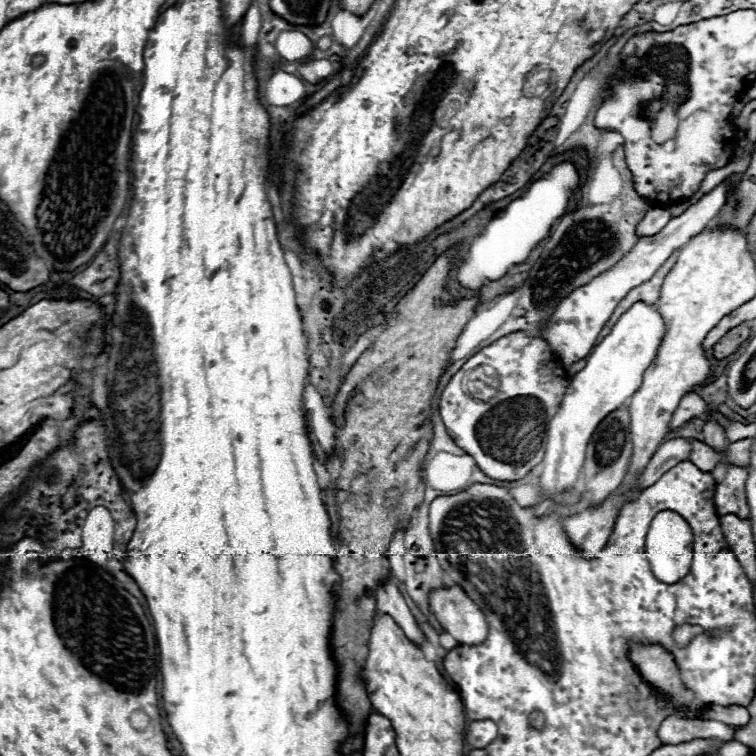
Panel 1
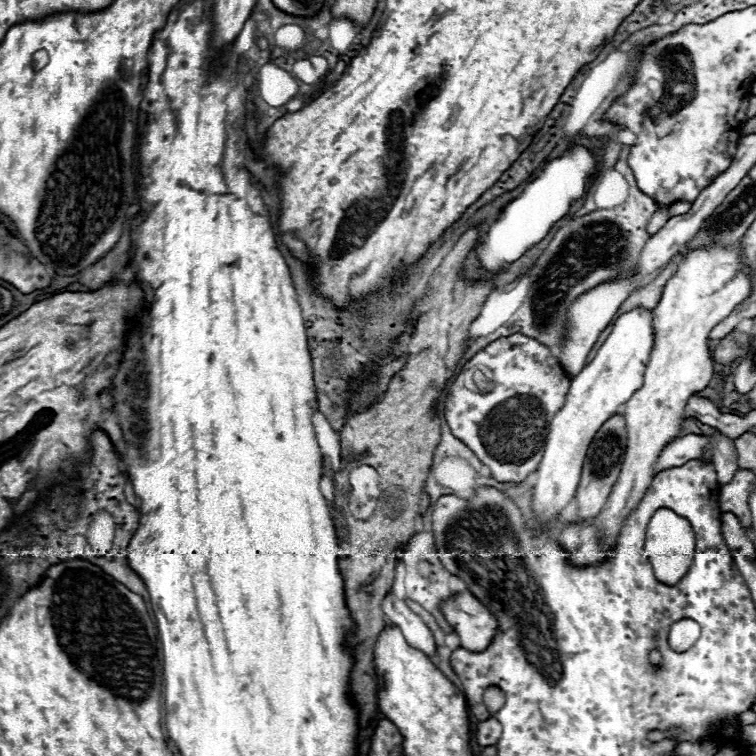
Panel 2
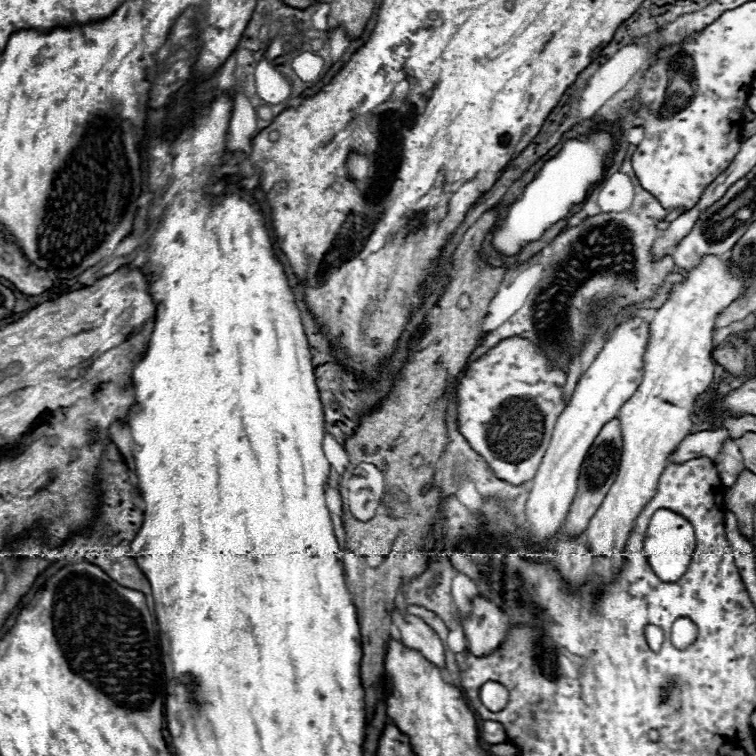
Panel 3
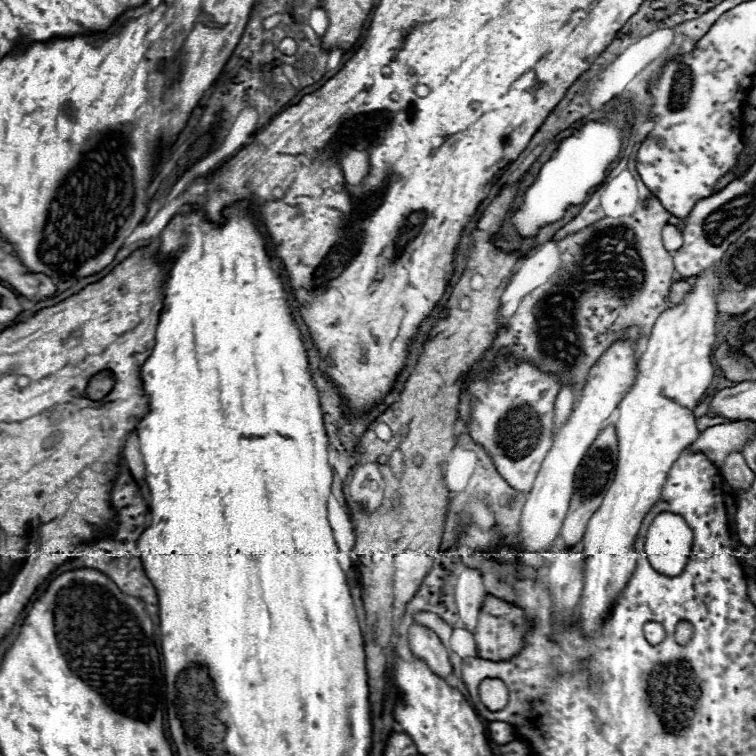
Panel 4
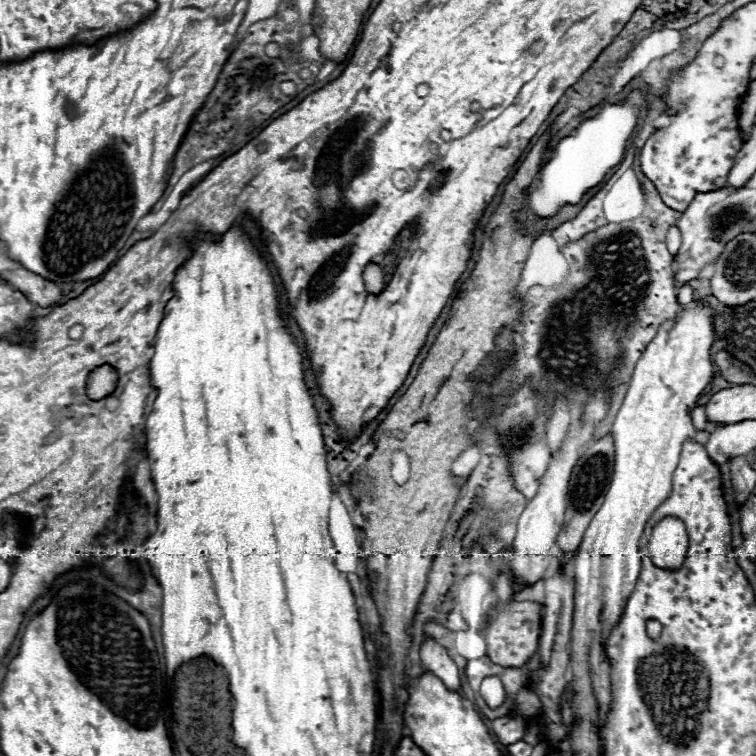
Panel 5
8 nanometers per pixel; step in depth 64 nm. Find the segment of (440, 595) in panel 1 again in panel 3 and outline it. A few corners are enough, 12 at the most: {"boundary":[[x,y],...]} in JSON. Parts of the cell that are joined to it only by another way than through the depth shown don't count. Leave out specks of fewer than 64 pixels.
{"boundary":[[478,596],[462,622],[474,656],[498,650],[512,624]]}

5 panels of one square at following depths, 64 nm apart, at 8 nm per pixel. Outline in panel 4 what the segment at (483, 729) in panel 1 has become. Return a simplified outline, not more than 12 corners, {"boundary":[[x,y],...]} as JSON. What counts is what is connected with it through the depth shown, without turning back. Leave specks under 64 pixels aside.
{"boundary":[[490,722],[490,740],[508,744],[518,738],[508,722]]}

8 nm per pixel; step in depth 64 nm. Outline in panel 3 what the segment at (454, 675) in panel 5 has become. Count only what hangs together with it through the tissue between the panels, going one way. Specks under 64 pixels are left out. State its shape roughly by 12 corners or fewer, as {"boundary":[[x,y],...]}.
{"boundary":[[418,616],[392,622],[404,644],[444,670],[444,646],[436,632]]}

